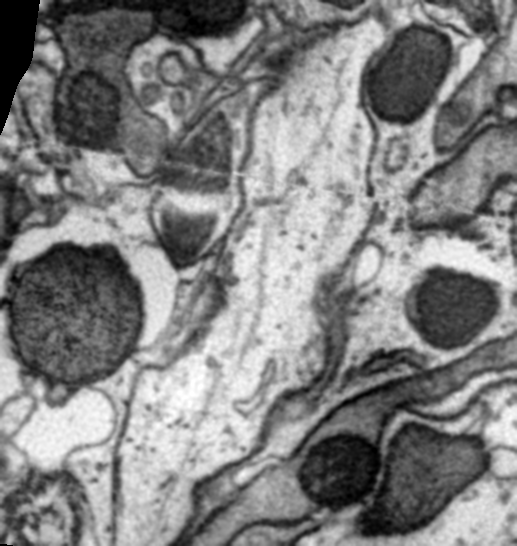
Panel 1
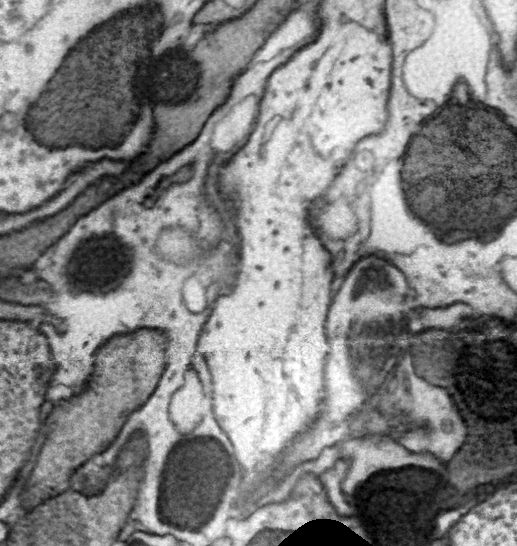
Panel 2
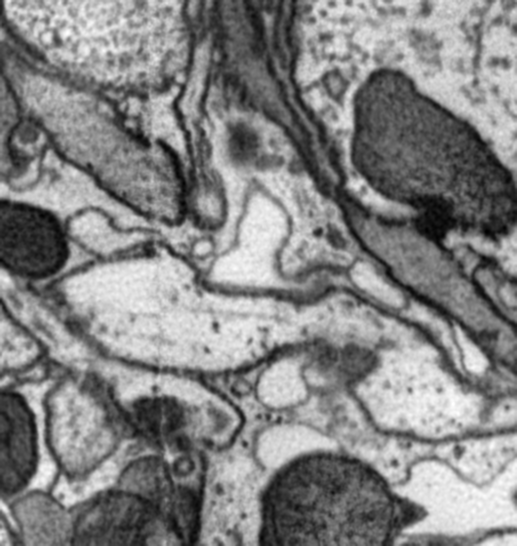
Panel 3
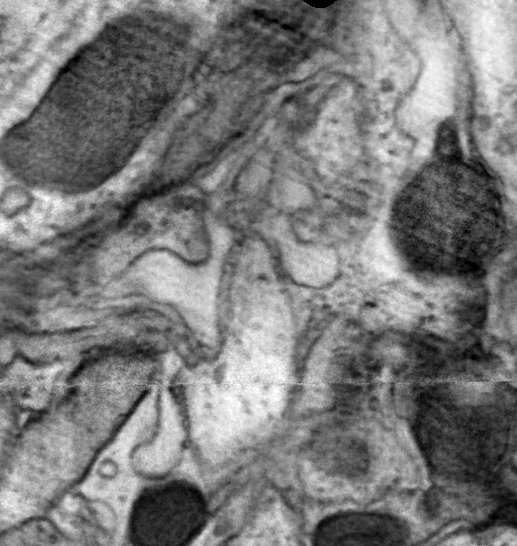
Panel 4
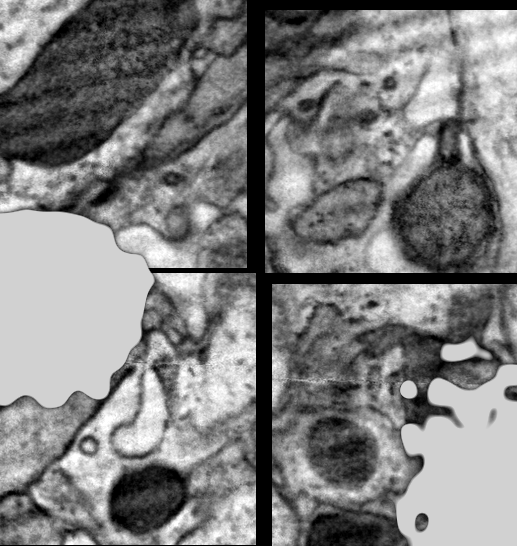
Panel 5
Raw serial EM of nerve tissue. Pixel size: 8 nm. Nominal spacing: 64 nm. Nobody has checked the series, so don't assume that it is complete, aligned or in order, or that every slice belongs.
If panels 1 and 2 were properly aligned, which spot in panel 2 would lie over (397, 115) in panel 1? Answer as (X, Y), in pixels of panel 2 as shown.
(194, 438)

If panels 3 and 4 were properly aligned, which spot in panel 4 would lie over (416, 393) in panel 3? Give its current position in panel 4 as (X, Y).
(328, 128)

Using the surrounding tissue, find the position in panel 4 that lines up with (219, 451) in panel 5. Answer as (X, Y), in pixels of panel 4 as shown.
(238, 470)

